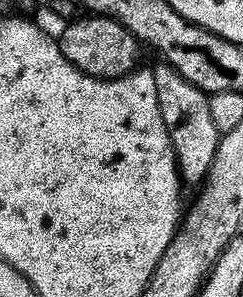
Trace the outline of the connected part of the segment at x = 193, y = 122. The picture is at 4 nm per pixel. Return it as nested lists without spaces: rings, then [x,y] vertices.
[[[159,62],[159,65],[152,67],[152,72],[155,76],[159,112],[176,152],[182,181],[186,185],[200,185],[209,173],[211,160],[214,159],[215,148],[221,135],[211,119],[209,96],[179,75],[169,63]]]

